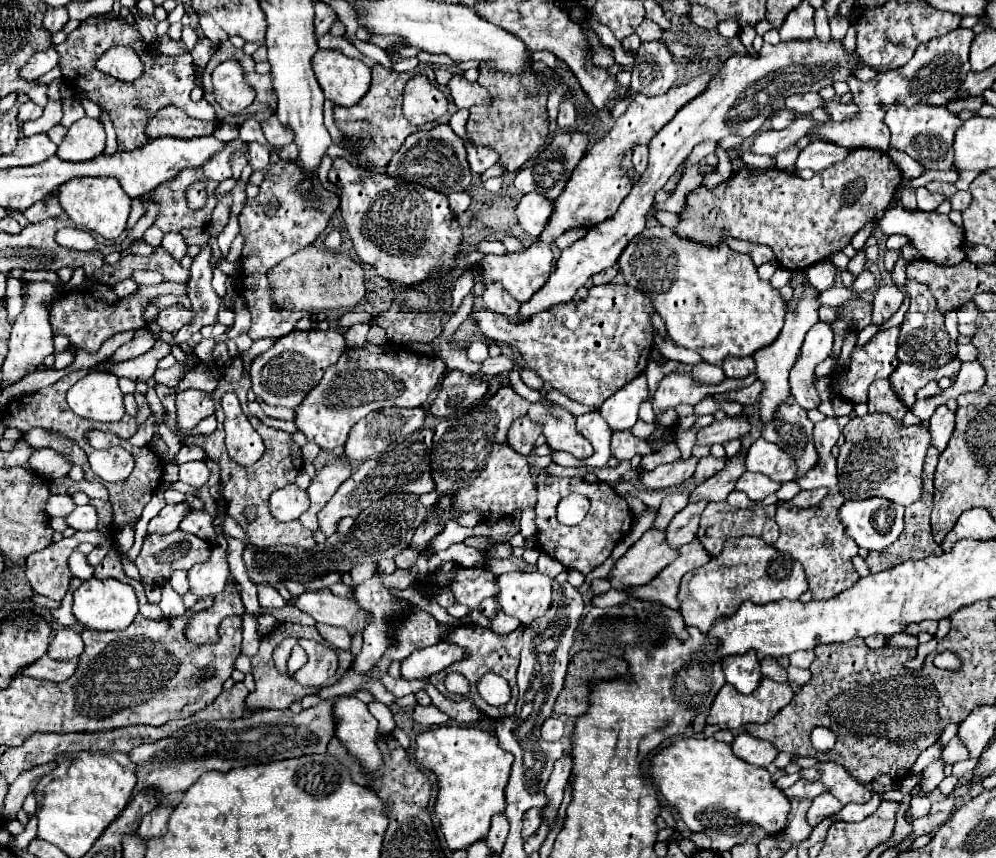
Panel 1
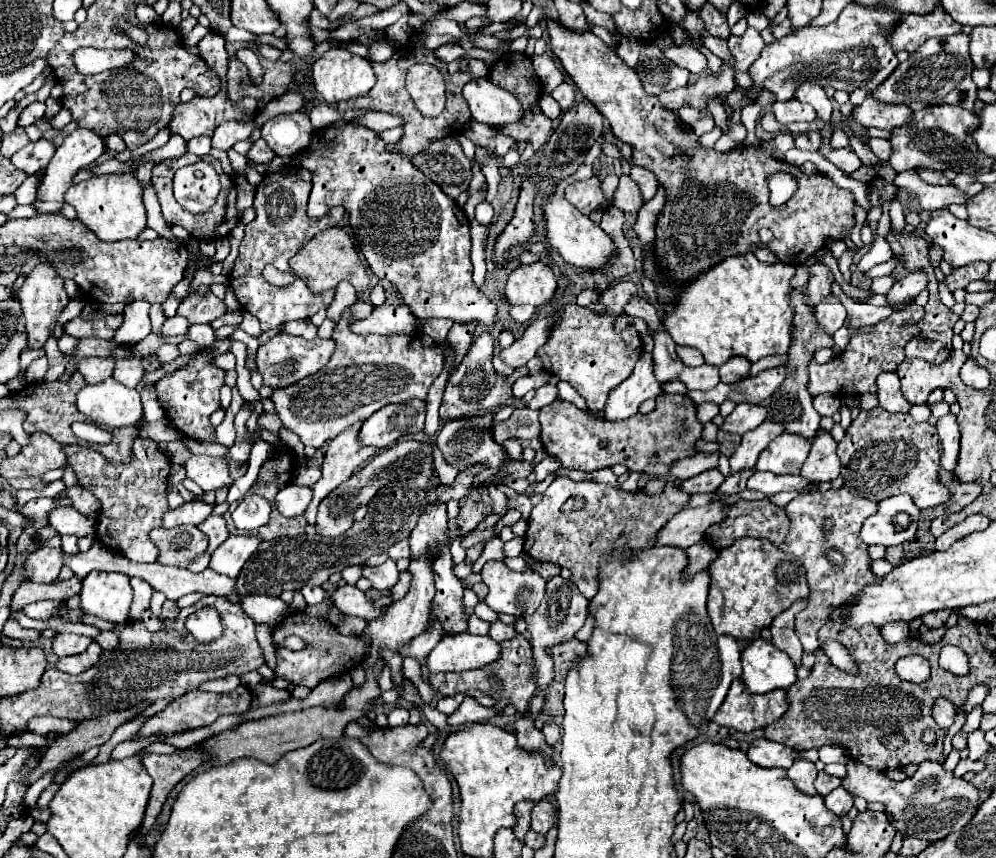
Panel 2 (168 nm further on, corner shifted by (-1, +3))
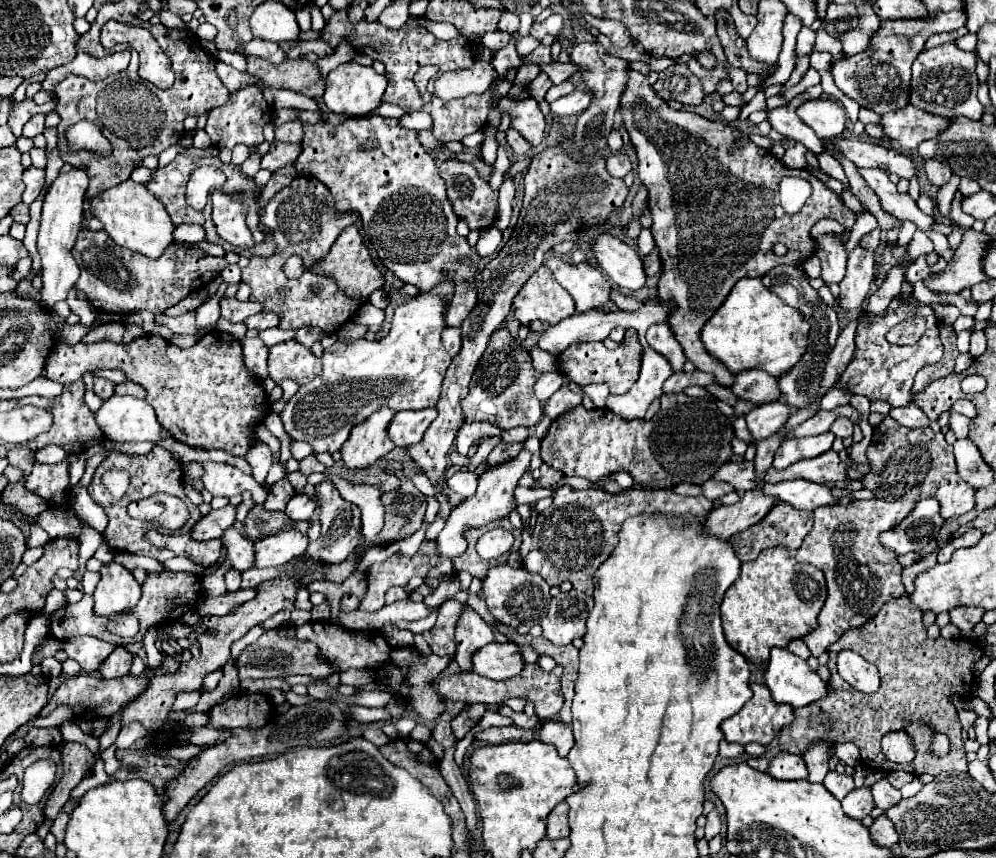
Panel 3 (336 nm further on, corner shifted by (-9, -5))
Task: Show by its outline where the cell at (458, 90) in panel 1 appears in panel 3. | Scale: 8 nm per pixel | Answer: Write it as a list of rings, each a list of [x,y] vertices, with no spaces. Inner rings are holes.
[[[530,96],[522,102],[502,98],[498,108],[512,114],[512,128],[518,130],[532,146],[538,146],[546,132],[546,118],[538,108],[538,102]]]

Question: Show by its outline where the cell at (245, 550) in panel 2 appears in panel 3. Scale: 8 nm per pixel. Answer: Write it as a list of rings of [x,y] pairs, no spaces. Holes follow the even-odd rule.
[[[300,530],[280,532],[278,536],[268,536],[260,540],[256,546],[256,568],[282,566],[294,558],[300,558],[308,548],[308,536]]]

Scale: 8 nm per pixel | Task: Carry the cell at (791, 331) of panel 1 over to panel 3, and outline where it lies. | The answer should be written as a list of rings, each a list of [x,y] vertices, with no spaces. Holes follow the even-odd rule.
[[[822,234],[816,238],[816,256],[822,260],[822,278],[826,284],[842,282],[846,274],[846,248],[838,234]]]

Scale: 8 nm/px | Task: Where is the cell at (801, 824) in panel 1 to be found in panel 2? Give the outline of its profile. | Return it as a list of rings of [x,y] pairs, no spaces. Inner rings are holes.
[[[798,758],[798,760],[794,760],[792,768],[786,770],[786,774],[788,774],[788,778],[794,782],[794,786],[796,786],[800,792],[804,792],[804,794],[808,794],[808,796],[814,796],[814,794],[816,794],[816,788],[814,788],[812,782],[814,782],[818,770],[816,770],[816,766],[814,766],[812,762]]]

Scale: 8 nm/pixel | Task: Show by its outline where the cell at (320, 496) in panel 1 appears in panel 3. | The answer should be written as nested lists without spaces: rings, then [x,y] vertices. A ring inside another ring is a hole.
[[[378,408],[364,424],[352,428],[352,436],[340,450],[348,468],[366,468],[394,450],[394,444],[388,438],[388,424],[394,414],[396,410],[392,408]]]

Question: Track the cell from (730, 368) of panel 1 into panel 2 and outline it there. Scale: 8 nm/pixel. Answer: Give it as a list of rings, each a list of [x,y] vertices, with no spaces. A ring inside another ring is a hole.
[[[734,356],[732,360],[720,366],[720,380],[726,384],[734,384],[746,378],[748,370],[750,370],[750,360],[744,360],[742,356]]]

